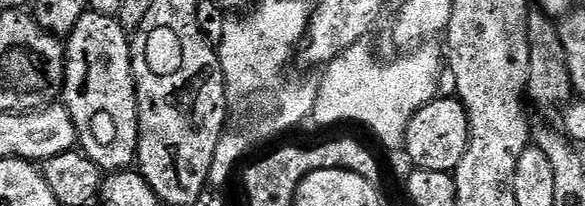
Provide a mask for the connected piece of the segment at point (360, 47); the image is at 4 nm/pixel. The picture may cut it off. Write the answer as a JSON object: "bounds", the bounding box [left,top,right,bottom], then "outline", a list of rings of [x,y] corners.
{"bounds":[310,41,442,148],"outline":[[[359,41],[352,47],[346,48],[335,59],[327,60],[323,68],[324,76],[320,79],[320,88],[314,91],[314,98],[310,103],[310,115],[313,120],[319,115],[336,115],[341,121],[353,119],[356,123],[365,123],[386,146],[399,148],[403,144],[404,134],[413,112],[417,111],[423,103],[429,103],[431,99],[437,98],[436,86],[440,83],[442,55],[432,47],[424,47],[428,45],[420,45],[404,53],[409,55],[404,55],[393,63],[383,63],[382,60],[372,56],[371,49],[365,43]]]}

